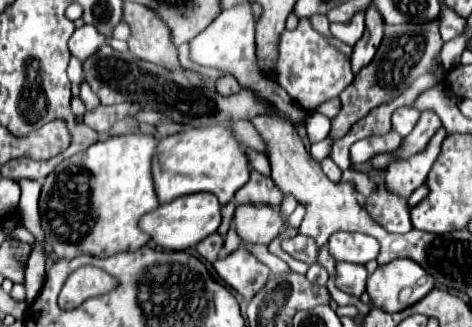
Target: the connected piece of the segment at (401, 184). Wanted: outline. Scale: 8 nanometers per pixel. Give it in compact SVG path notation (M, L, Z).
M440 127L438 133L430 139L430 145L422 153L408 157L408 161L394 161L388 167L386 187L390 193L398 193L398 197L410 197L416 187L420 187L440 153L440 145L446 137L446 129Z

